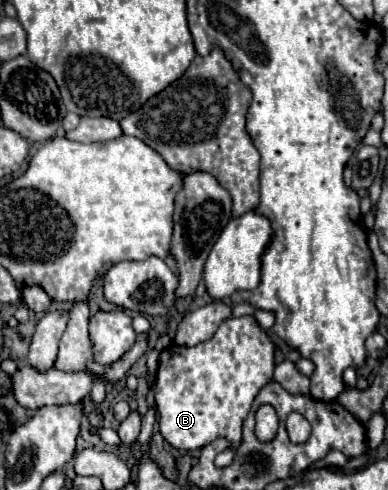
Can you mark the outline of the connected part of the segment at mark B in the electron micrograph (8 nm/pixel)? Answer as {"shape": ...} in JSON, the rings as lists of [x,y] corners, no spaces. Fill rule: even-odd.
{"shape":[[[252,316],[224,320],[214,338],[198,346],[164,348],[154,390],[160,434],[176,450],[196,450],[220,436],[228,438],[232,448],[219,453],[214,464],[217,468],[229,466],[242,440],[242,422],[252,400],[272,380],[272,372],[274,344]]]}

